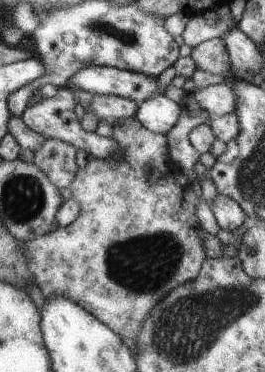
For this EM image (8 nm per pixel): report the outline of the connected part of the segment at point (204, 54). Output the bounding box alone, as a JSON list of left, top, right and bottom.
[191,38,232,77]

